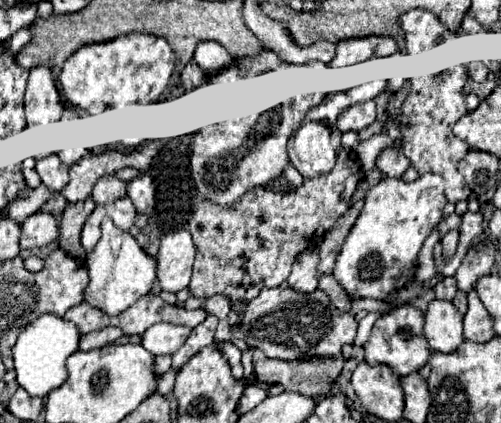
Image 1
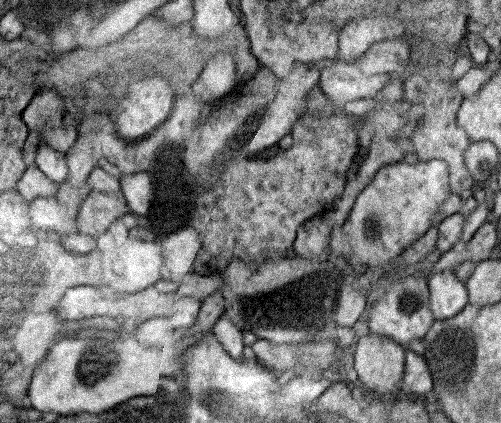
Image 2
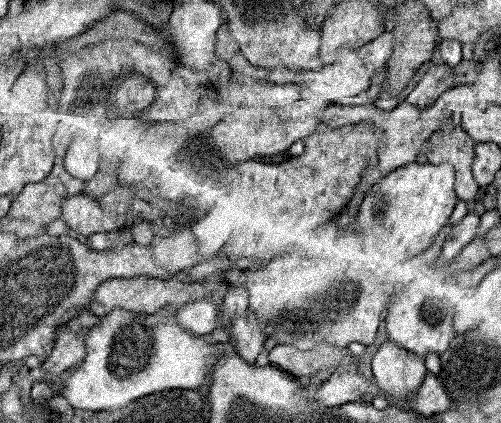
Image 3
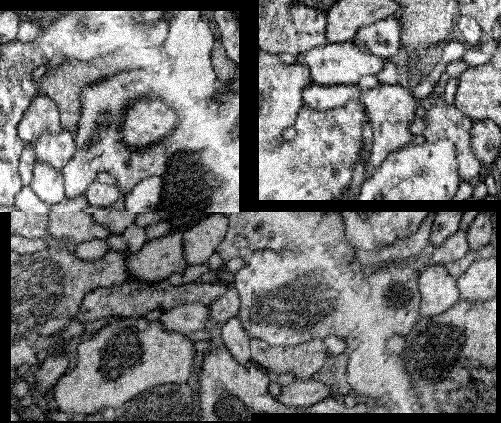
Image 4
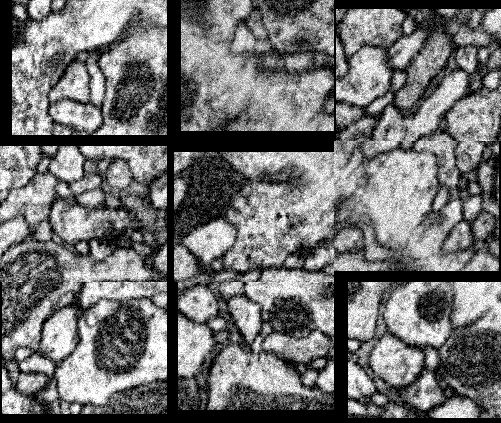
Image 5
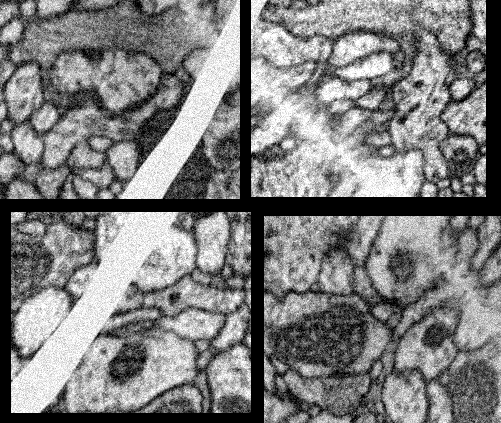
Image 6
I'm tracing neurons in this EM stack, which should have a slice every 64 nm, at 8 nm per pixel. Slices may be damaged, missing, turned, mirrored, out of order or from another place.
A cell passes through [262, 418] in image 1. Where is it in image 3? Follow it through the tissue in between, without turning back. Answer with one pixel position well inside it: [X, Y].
[340, 389]

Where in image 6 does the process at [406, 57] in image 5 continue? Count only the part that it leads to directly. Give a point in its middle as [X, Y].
[380, 65]

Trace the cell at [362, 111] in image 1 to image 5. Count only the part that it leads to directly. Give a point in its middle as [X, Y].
[369, 78]

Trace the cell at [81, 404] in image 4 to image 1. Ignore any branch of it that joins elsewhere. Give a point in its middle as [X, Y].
[104, 386]

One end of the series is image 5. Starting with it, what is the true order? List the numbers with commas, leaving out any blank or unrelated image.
5, 3, 4, 2, 6, 1

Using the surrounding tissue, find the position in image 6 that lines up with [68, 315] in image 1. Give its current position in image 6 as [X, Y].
[71, 281]

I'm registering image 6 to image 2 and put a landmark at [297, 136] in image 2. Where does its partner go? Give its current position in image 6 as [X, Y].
[297, 137]

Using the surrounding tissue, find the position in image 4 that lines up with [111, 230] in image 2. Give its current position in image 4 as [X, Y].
[128, 230]

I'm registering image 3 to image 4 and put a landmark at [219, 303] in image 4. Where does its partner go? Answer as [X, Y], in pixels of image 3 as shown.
[226, 304]

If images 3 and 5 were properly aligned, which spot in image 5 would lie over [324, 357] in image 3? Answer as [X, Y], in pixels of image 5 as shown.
[319, 345]

